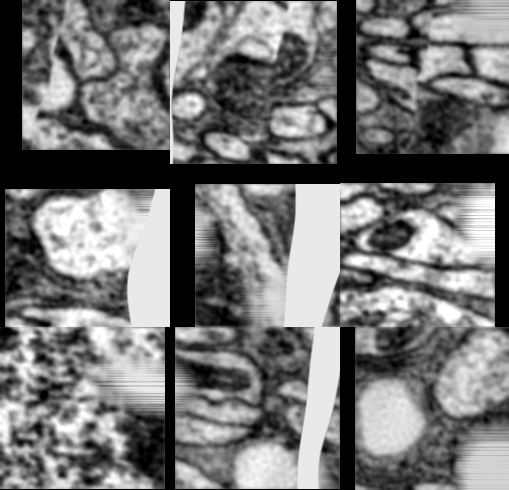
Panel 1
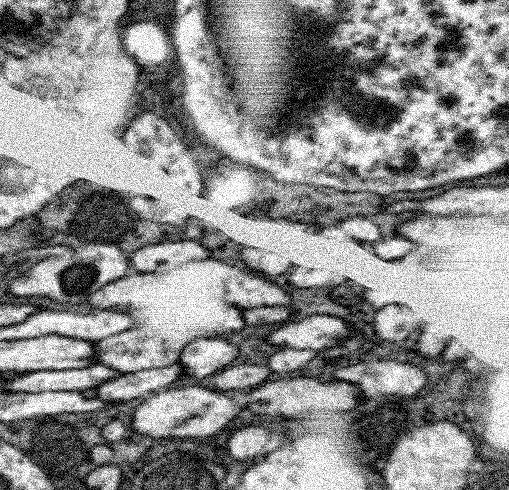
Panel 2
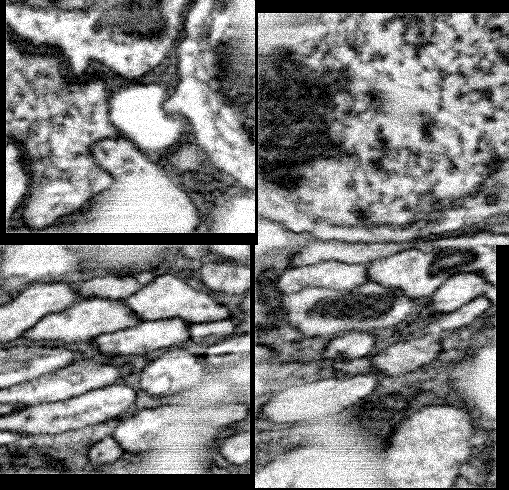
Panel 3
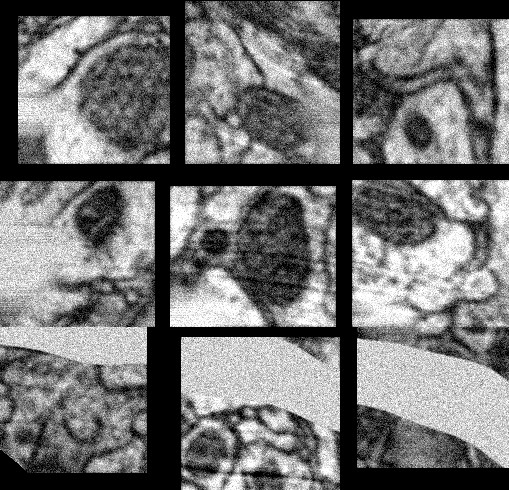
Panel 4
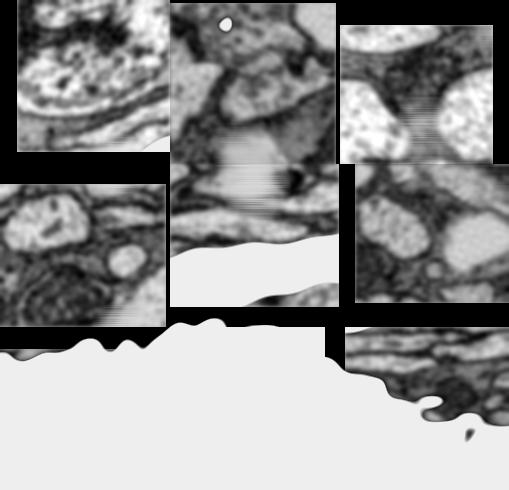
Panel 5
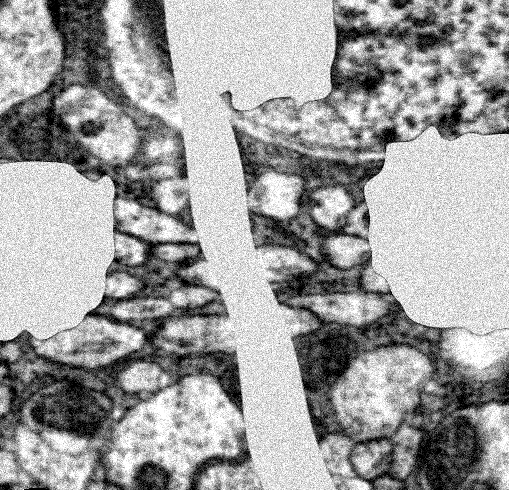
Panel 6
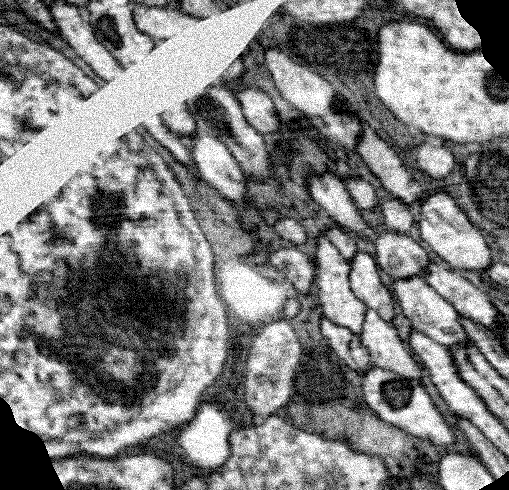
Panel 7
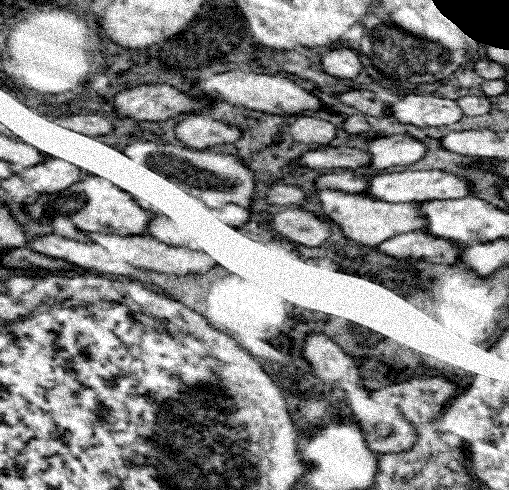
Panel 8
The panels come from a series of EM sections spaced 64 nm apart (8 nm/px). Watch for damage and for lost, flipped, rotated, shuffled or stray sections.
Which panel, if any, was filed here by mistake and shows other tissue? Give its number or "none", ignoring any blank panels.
4

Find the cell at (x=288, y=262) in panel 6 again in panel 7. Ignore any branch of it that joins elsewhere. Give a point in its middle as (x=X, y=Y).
(x=332, y=194)

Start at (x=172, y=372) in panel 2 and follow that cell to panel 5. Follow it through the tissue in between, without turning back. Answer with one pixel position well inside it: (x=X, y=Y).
(x=505, y=344)

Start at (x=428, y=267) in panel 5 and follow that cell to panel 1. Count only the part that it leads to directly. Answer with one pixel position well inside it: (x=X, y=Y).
(x=377, y=135)

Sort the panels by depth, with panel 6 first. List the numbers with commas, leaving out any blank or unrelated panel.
6, 2, 7, 5, 3, 8, 1

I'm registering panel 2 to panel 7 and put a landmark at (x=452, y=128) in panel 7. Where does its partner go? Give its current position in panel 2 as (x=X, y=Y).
(x=261, y=473)

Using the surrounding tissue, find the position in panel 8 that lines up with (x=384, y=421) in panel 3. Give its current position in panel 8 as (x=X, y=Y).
(x=186, y=42)

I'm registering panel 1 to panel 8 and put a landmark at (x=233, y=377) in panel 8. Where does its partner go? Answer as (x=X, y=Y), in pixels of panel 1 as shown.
(x=229, y=216)

